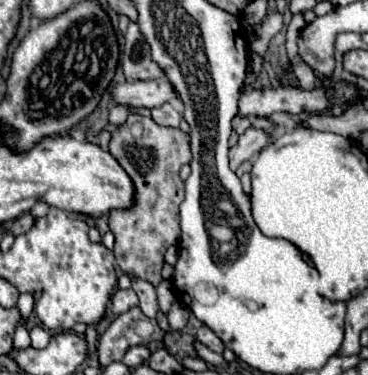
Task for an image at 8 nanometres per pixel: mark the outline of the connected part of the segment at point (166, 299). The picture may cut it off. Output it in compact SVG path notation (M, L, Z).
M161 281L161 285L157 287L157 297L159 297L159 309L167 315L167 311L171 309L171 305L175 301L173 285L169 281Z

